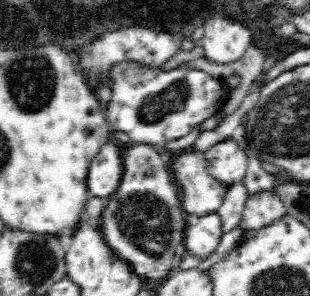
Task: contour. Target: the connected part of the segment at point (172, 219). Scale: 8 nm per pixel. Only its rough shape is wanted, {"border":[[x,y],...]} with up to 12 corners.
{"border":[[121,146],[102,211],[107,246],[137,275],[172,273],[185,212],[153,146]]}

